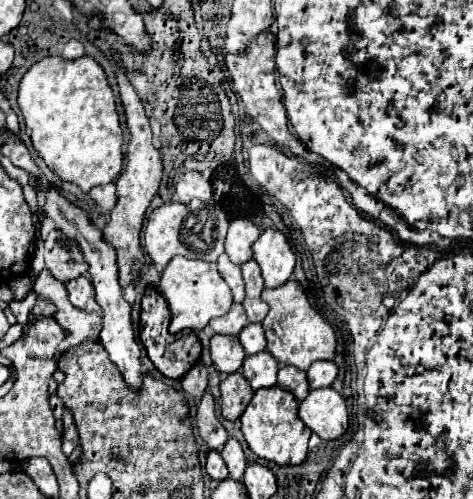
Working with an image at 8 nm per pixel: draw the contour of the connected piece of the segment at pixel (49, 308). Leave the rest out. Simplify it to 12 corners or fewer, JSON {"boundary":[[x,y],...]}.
{"boundary":[[37,296],[27,324],[41,316],[51,318],[55,304]]}

